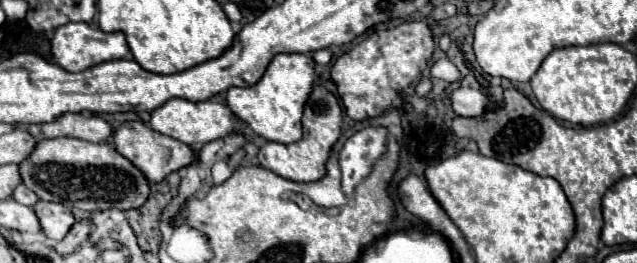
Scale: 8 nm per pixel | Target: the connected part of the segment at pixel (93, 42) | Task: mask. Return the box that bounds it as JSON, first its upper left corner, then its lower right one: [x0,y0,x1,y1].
[51,22,129,72]

